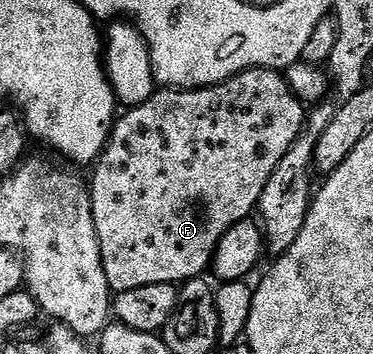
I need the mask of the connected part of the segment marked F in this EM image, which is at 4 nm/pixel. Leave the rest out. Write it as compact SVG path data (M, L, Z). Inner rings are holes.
M246 69L237 77L231 77L229 81L223 81L220 85L209 85L207 89L164 87L153 93L149 101L133 104L129 109L132 110L125 117L124 114L117 116L116 124L112 126L112 134L108 137L108 146L96 158L91 170L92 177L90 176L94 227L98 235L102 267L106 271L106 279L113 294L134 291L134 287L150 287L150 283L176 285L189 281L192 277L207 274L220 241L239 221L247 221L257 212L262 193L270 183L270 175L274 175L278 163L282 163L282 155L286 155L286 151L294 147L306 124L305 103L300 101L288 85L285 74L275 69Z

